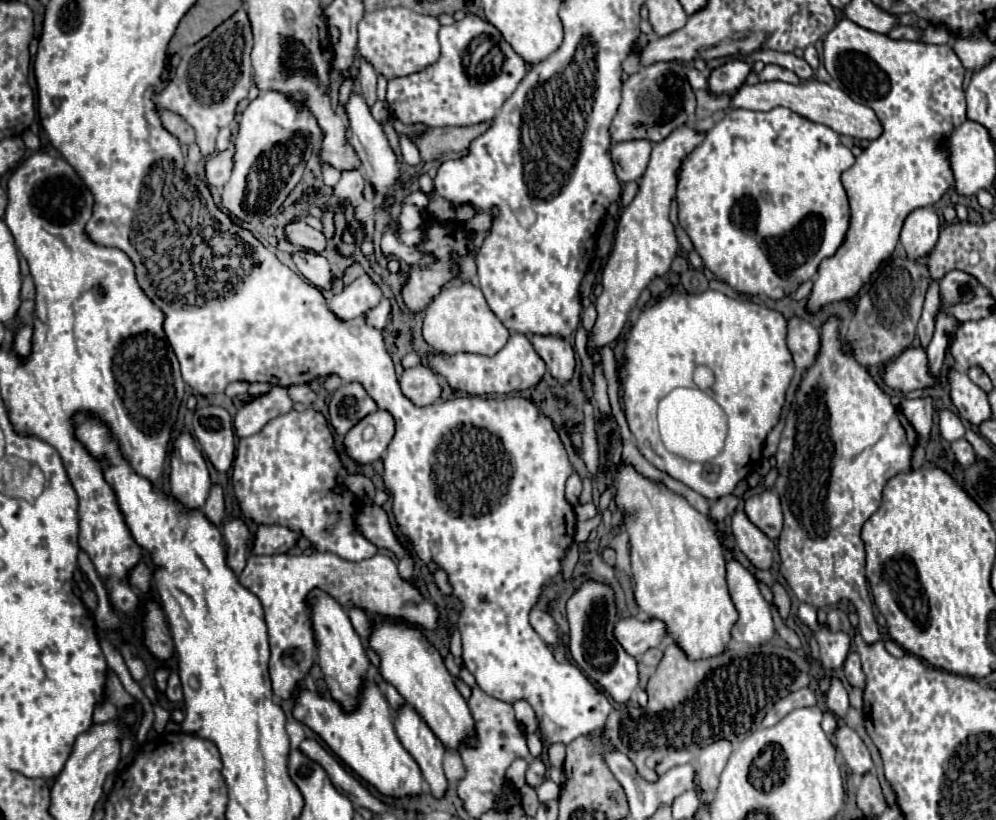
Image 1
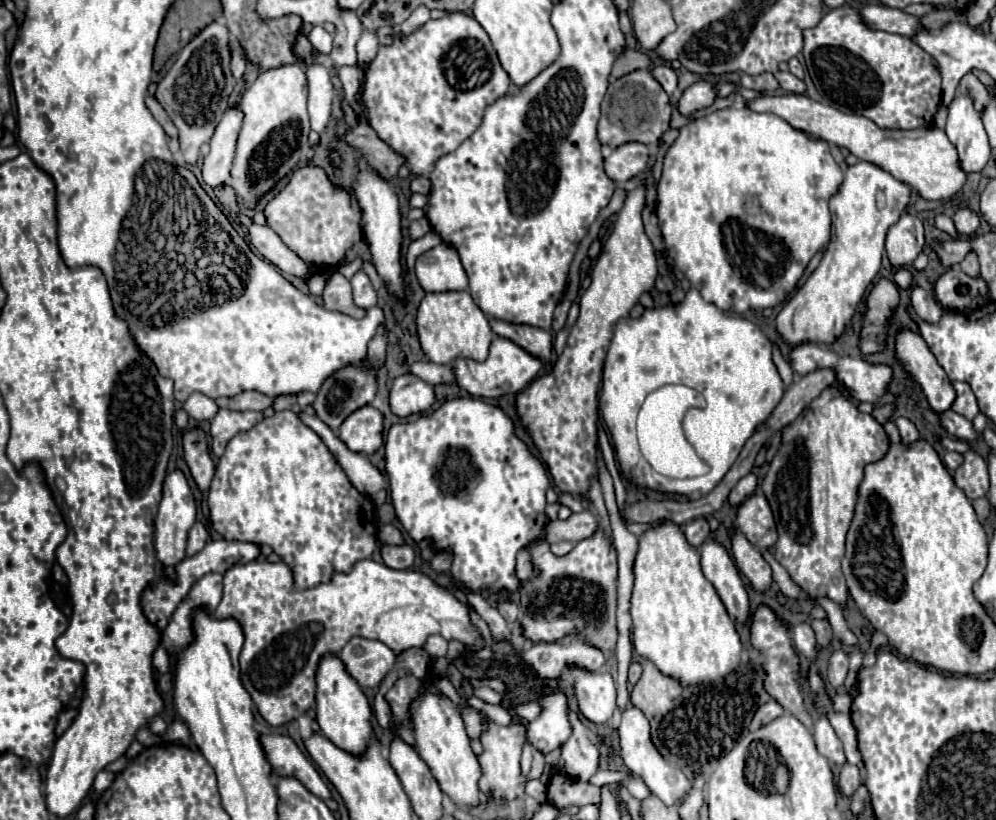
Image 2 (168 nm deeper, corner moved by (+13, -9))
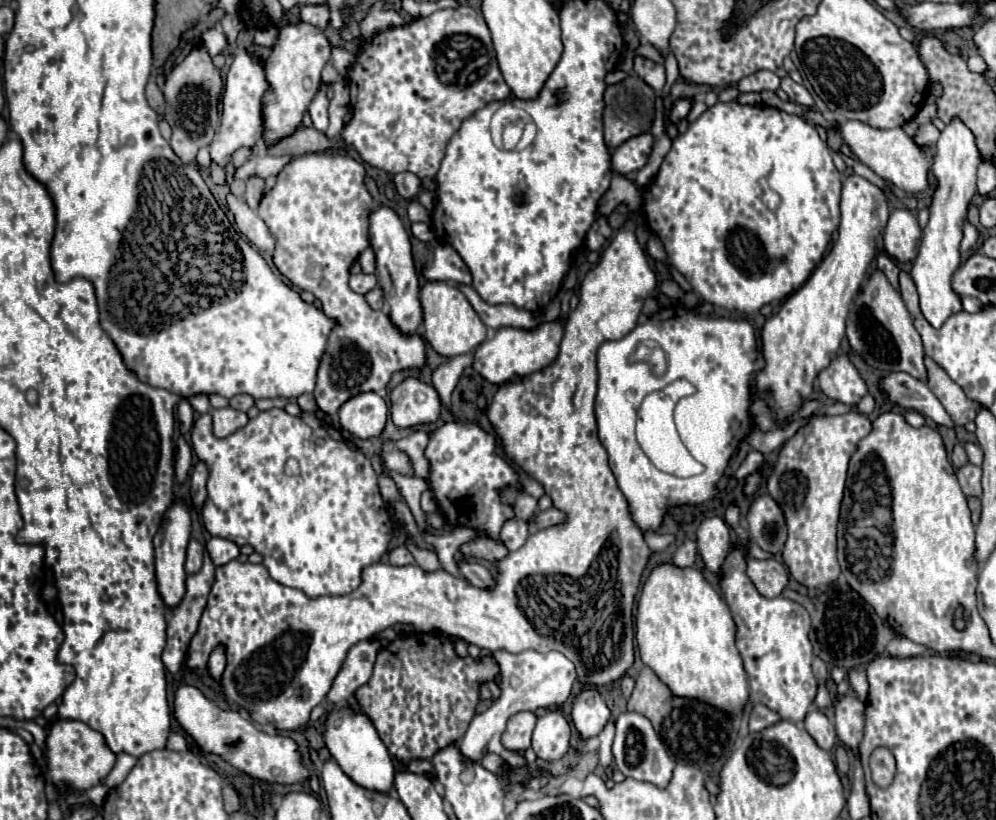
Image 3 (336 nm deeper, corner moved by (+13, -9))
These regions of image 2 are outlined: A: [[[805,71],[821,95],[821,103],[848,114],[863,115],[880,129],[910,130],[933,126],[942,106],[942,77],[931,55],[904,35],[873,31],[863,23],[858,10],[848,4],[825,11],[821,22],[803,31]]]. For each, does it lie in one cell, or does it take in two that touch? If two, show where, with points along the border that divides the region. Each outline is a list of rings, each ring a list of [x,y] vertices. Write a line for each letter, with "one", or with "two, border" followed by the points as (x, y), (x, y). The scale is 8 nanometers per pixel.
A: one

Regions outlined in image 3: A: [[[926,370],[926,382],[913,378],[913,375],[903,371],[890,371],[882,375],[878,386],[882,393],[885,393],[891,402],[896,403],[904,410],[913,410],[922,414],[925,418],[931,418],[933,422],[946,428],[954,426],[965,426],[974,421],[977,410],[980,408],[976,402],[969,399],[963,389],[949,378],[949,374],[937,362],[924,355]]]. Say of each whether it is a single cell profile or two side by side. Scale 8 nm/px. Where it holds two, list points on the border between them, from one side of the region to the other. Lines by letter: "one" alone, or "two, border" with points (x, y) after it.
A: two, border (926, 382), (926, 386), (938, 400), (954, 425)

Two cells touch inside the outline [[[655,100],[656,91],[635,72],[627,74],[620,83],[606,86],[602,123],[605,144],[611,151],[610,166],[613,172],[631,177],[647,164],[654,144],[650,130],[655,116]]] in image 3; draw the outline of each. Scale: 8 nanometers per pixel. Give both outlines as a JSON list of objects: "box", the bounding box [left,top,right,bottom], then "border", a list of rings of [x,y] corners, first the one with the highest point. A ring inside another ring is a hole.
[{"box":[602,72,656,151],"border":[[[635,72],[627,74],[626,79],[622,79],[620,83],[606,86],[602,123],[604,140],[609,151],[620,147],[627,139],[650,132],[655,116],[655,100],[656,91],[649,87],[649,84],[645,83]]]},{"box":[610,132,654,177],"border":[[[651,132],[636,135],[636,138],[627,139],[620,147],[611,151],[610,166],[613,172],[631,177],[642,169],[654,144]]]}]

